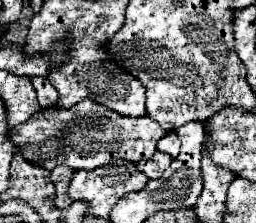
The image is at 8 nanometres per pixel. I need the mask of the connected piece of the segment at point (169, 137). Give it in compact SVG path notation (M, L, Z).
M166 132L162 136L162 140L158 142L158 150L170 154L172 158L176 158L180 152L180 138L174 132Z

